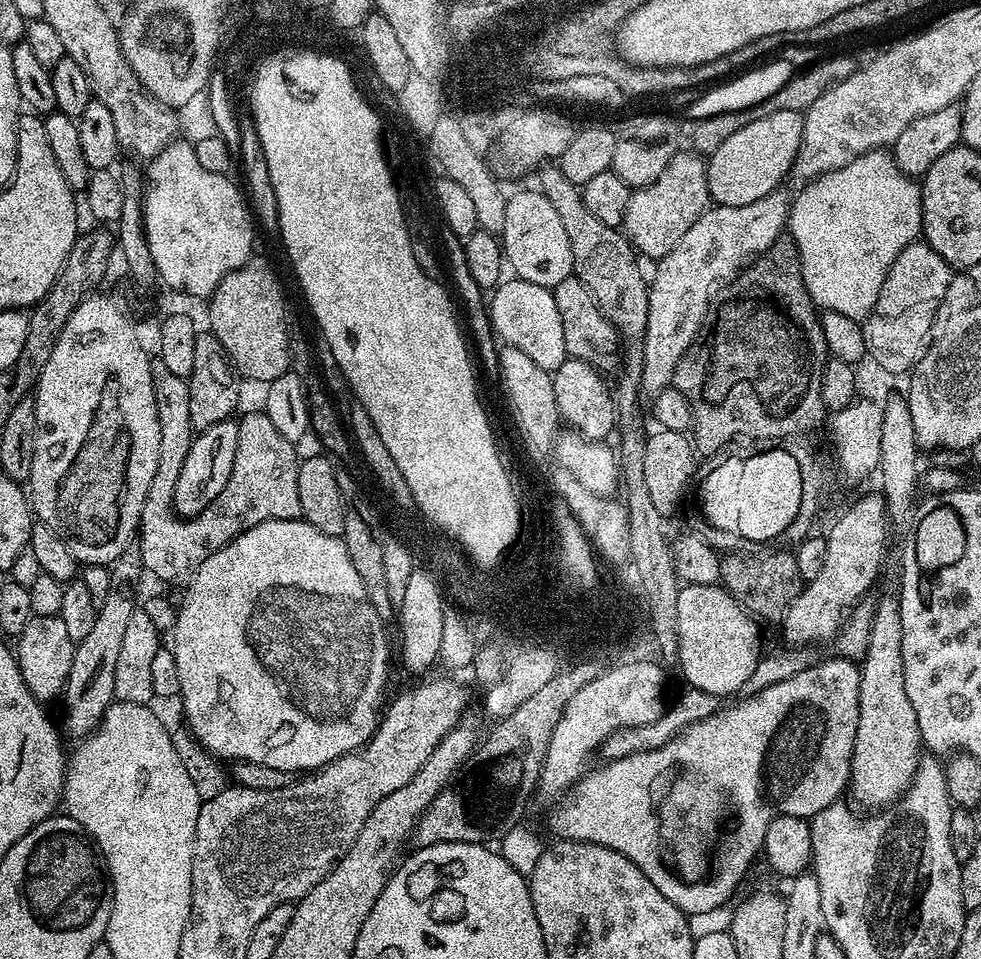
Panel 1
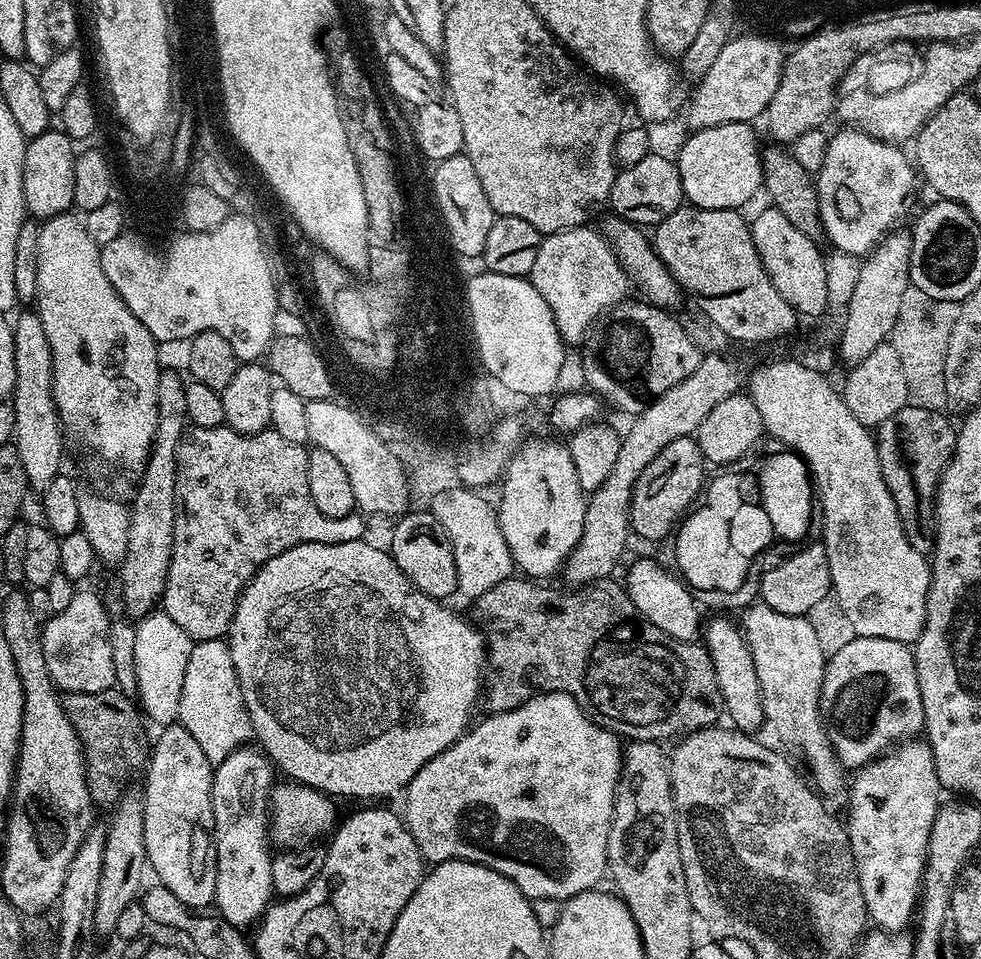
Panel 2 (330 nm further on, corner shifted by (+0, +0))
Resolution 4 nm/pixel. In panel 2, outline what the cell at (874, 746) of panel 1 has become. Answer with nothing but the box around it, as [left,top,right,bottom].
[846,738,942,932]

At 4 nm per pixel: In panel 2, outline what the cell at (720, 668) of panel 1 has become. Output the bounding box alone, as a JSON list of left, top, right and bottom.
[626,560,702,641]

